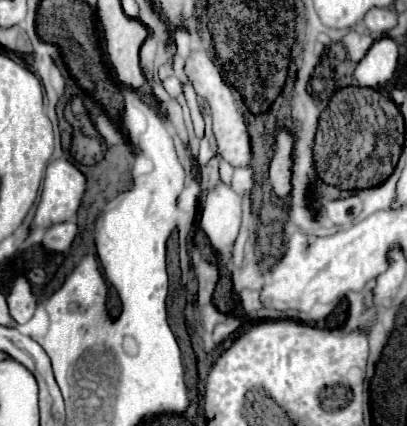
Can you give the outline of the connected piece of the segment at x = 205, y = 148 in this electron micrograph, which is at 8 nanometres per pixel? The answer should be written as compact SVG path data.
M205 127L205 134L204 137L200 140L200 149L199 149L199 156L197 159L197 163L199 165L204 165L208 160L213 157L213 152L210 147L209 138L212 134L211 127Z

